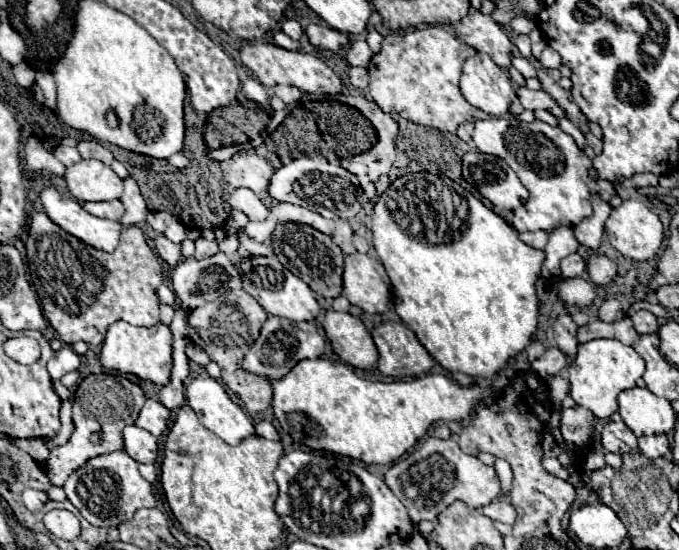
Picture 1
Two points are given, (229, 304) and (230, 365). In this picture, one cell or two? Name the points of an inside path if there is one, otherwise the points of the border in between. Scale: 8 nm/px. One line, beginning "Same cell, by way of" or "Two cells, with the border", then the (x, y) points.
Same cell, by way of (229, 332)

